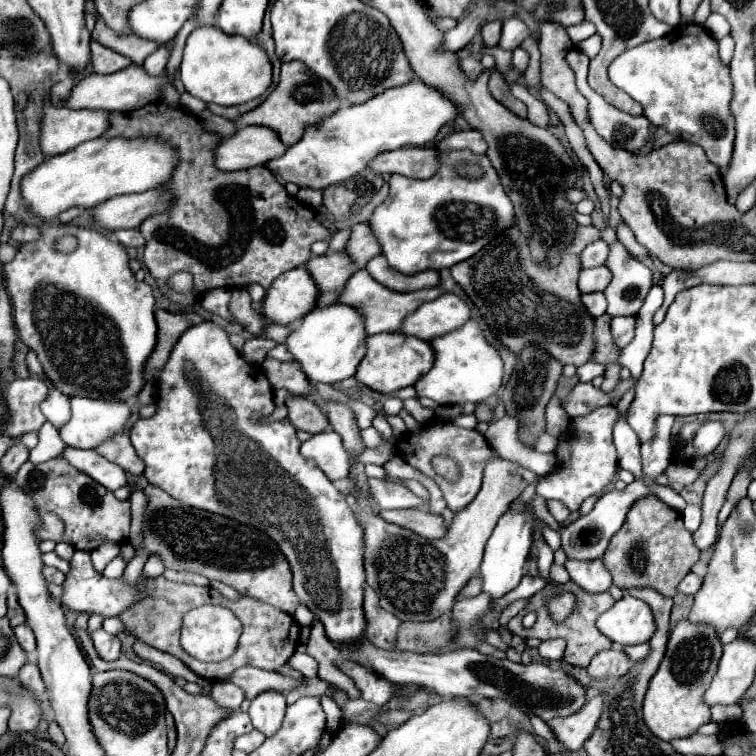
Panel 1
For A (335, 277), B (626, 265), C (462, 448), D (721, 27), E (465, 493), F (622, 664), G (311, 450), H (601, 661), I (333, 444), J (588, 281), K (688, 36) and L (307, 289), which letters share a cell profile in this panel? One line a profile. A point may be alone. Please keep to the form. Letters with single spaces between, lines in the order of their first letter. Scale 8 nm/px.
A
B
C E
D
F H
G I
J
K
L

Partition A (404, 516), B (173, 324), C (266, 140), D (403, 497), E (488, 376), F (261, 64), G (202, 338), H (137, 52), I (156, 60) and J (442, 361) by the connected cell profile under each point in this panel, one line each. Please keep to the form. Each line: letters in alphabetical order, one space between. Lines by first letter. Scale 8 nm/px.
A
B
C
D
E J
F
G
H
I

